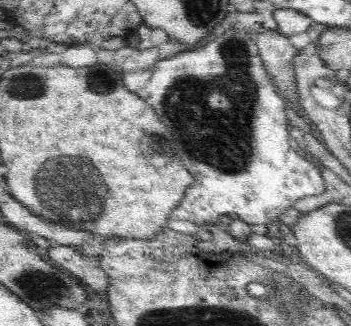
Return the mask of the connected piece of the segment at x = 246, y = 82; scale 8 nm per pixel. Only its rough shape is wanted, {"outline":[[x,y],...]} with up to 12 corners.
{"outline":[[236,24],[136,94],[195,179],[171,212],[272,224],[325,190]]}

